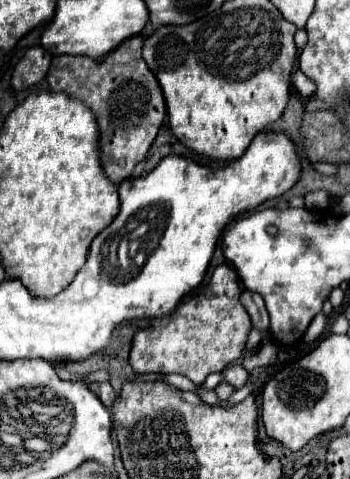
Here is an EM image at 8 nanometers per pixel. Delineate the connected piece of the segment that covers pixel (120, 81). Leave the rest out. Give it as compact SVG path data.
M142 35L130 37L100 59L84 55L54 55L46 77L50 91L70 93L94 111L100 129L102 165L114 183L128 179L132 169L144 161L166 119L164 95L158 79L142 59L142 43Z

